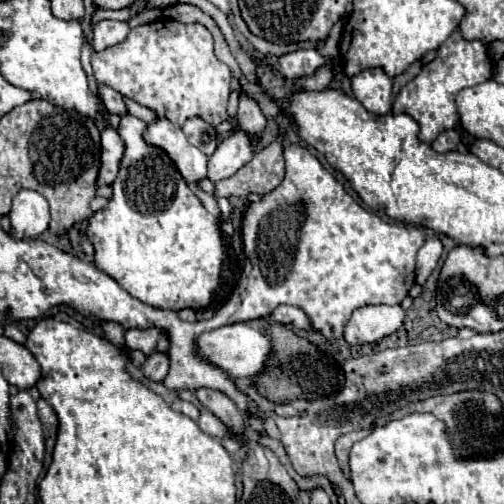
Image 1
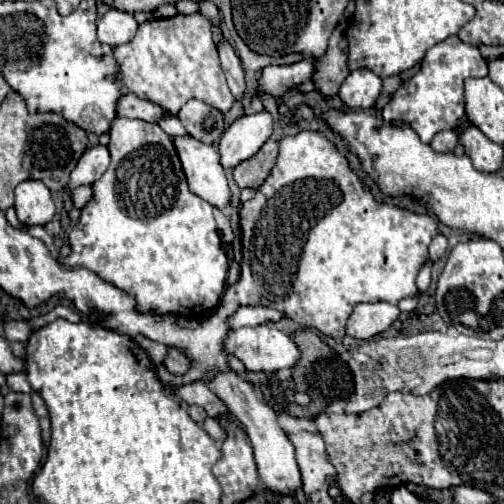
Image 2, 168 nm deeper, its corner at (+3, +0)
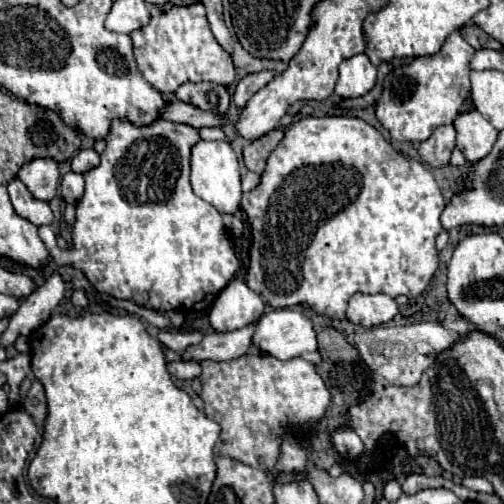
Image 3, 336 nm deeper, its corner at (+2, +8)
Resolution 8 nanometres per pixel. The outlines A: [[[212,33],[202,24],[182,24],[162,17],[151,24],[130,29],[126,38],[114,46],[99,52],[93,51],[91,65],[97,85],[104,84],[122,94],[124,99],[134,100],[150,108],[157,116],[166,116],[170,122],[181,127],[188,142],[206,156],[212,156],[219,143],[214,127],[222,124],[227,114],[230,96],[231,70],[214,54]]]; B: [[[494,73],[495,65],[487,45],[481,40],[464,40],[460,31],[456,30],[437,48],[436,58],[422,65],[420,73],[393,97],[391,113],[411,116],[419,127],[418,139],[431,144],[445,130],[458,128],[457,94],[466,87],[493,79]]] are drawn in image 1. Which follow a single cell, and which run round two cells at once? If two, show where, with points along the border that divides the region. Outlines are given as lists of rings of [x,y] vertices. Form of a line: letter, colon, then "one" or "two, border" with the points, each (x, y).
A: two, border (180, 126), (190, 117), (197, 116), (213, 127)
B: one

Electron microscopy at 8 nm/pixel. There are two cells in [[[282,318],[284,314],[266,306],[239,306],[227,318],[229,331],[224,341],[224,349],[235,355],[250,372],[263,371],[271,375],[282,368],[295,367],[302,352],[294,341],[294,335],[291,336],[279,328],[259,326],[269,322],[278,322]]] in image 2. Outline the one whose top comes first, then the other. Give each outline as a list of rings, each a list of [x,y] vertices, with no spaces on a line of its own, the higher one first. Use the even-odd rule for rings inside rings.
[[[243,305],[235,309],[227,318],[229,331],[239,330],[243,327],[255,327],[269,322],[278,322],[284,314],[266,306]]]
[[[271,326],[243,327],[228,331],[224,341],[224,349],[235,355],[250,372],[276,373],[282,368],[295,367],[302,355],[301,349],[294,341],[294,335],[287,334],[279,328]]]

